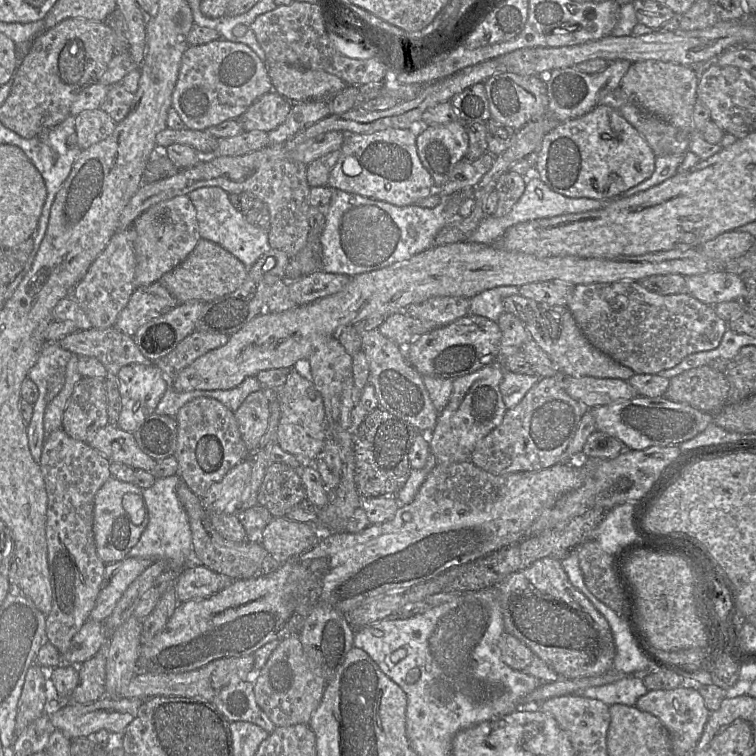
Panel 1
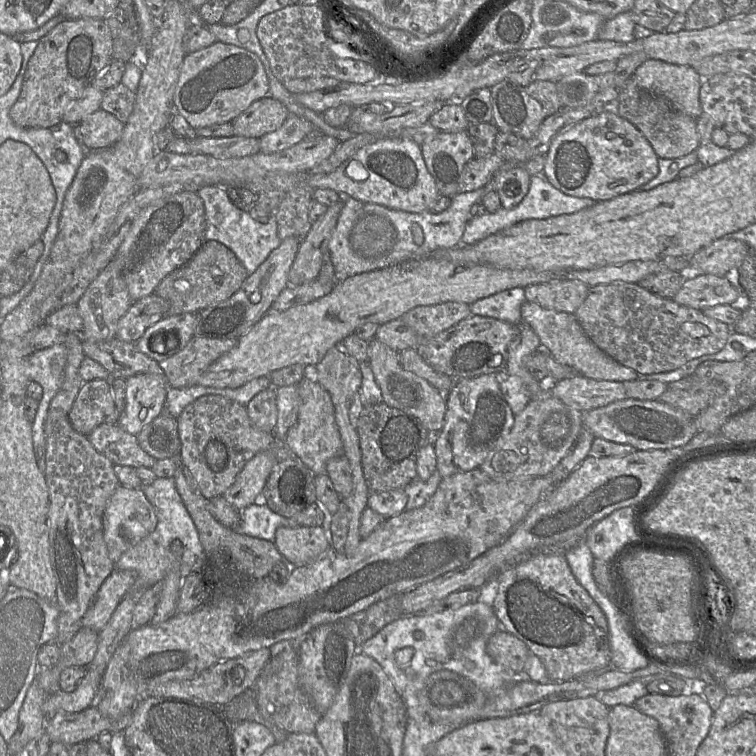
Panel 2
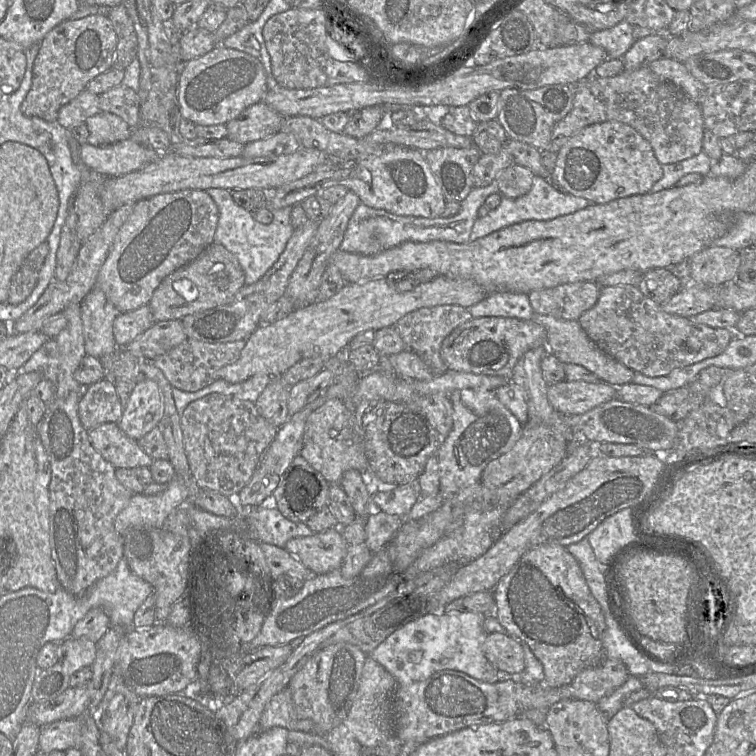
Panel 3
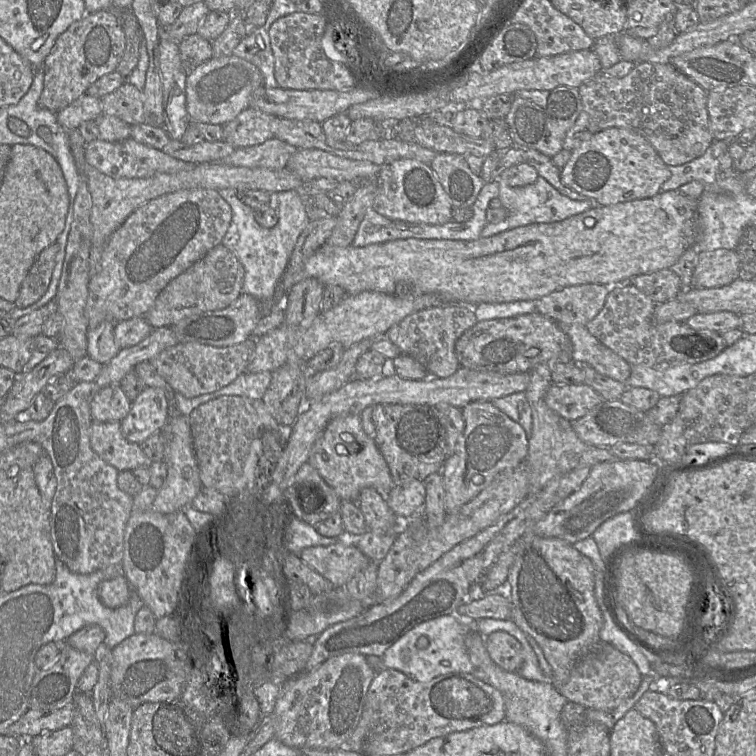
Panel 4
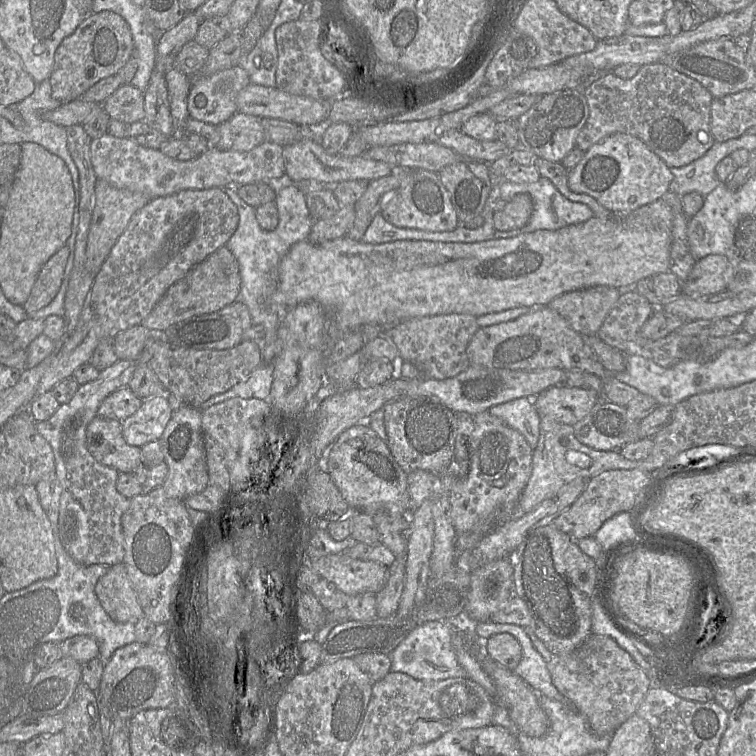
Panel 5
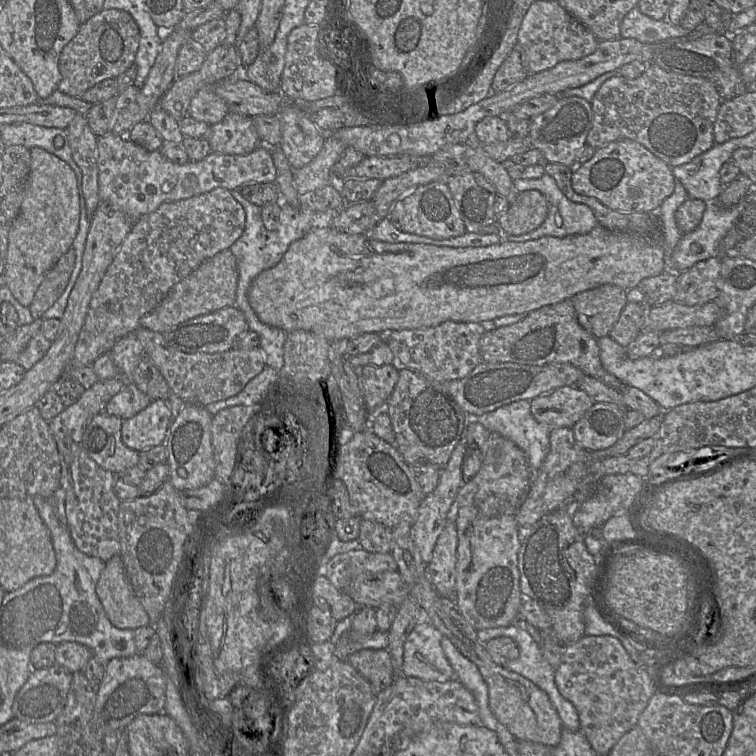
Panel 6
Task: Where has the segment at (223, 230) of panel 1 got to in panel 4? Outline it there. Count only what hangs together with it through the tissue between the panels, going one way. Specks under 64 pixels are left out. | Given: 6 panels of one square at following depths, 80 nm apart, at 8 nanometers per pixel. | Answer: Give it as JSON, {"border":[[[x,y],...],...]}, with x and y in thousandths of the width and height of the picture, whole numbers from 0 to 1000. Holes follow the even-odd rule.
{"border":[[[296,249],[288,253],[307,276],[307,291],[292,323],[313,340],[323,354],[321,388],[349,402],[361,401],[393,316],[411,292],[402,265],[390,250],[360,257],[358,274],[368,283],[368,294],[360,302],[349,302],[337,291],[336,278],[315,263],[312,251]]]}

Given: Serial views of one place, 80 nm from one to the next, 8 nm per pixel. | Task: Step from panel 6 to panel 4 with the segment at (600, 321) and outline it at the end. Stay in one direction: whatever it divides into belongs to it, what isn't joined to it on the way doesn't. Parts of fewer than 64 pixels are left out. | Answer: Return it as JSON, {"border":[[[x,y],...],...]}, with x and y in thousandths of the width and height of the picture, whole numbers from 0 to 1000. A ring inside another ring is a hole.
{"border":[[[795,376],[751,378],[708,397],[712,414],[741,429],[774,431],[798,407],[807,380]]]}

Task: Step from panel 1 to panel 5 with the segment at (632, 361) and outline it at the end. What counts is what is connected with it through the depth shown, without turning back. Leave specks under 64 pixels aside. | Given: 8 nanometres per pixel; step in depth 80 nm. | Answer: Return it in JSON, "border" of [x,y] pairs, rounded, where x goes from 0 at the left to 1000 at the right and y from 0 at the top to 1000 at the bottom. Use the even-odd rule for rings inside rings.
{"border":[[[827,384],[800,421],[790,444],[825,468],[849,471],[876,485],[886,485],[899,478],[933,480],[943,476],[960,460],[980,460],[997,448],[979,434],[955,446],[903,444],[892,438],[877,447],[861,450],[849,444],[848,435],[865,411],[866,406],[843,385]]]}

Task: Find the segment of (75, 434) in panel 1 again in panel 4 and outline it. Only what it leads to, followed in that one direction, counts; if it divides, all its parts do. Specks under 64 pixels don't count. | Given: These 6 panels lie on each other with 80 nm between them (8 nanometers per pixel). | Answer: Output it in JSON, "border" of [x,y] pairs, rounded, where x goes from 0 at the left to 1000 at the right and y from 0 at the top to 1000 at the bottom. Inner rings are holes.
{"border":[[[157,509],[135,513],[119,534],[122,558],[160,558],[169,549],[173,536]]]}

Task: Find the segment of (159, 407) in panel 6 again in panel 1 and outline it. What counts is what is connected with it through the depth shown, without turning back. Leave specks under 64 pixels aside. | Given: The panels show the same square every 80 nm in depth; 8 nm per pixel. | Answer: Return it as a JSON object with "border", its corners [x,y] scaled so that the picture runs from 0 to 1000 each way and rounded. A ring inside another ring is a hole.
{"border":[[[172,481],[153,496],[160,524],[159,567],[177,573],[205,541],[226,507],[205,481]]]}

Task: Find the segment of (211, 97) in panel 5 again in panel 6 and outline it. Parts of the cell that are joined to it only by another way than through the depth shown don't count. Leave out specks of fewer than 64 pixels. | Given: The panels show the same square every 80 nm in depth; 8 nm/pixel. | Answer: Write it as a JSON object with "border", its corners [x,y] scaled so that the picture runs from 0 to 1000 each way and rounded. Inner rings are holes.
{"border":[[[283,114],[266,116],[253,131],[249,153],[276,165],[291,161],[303,149],[299,136],[286,126]]]}

